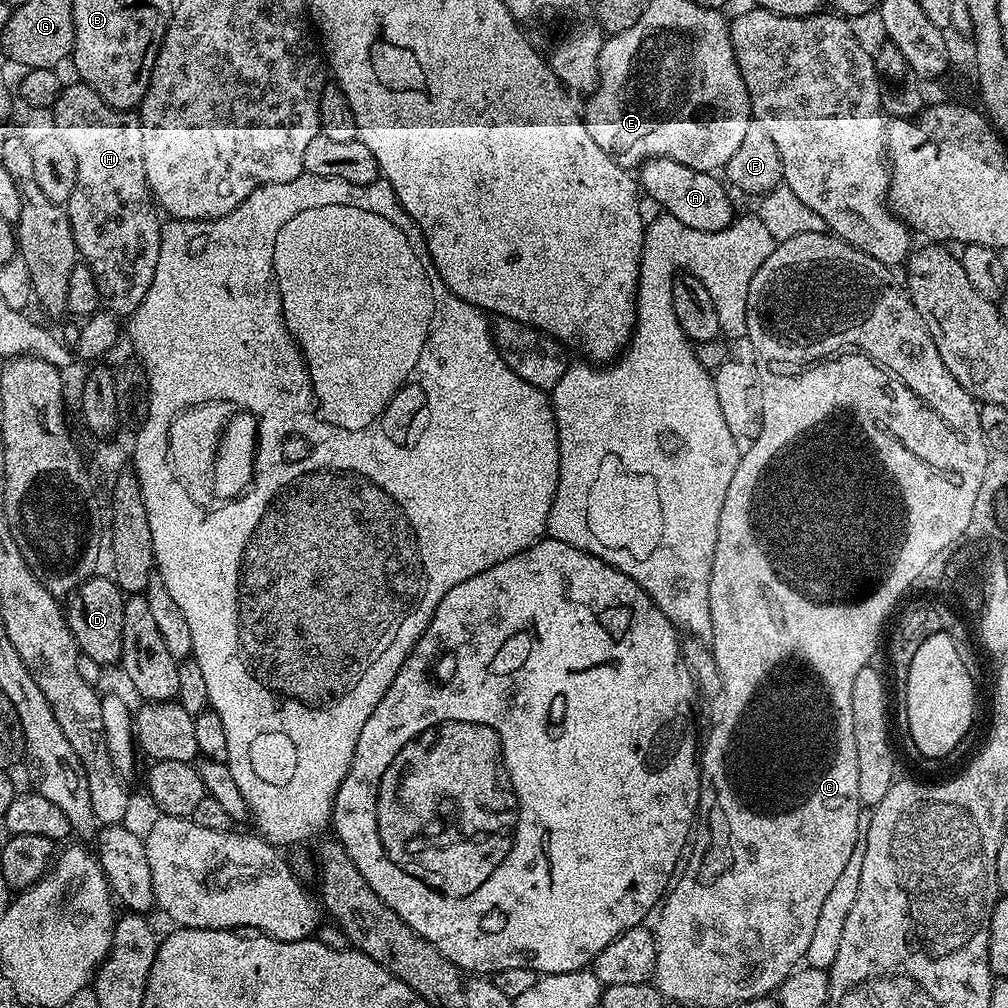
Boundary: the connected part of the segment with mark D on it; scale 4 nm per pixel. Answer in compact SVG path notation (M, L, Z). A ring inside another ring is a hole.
M93 574L67 597L66 615L68 629L74 634L76 646L81 653L90 655L100 665L120 664L122 654L122 614L125 593L120 591L111 575Z

